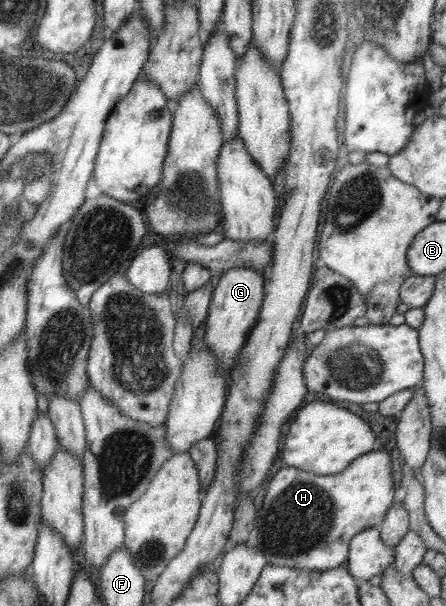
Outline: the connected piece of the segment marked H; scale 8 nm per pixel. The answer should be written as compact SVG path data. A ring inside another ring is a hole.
M383 447L357 457L335 475L315 475L285 466L267 483L265 501L256 514L253 544L271 565L311 571L335 569L347 561L349 540L357 532L379 526L395 492L390 451Z

